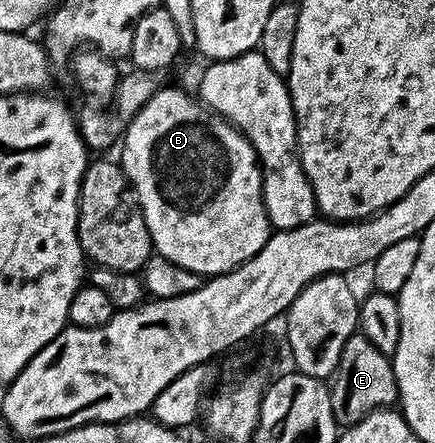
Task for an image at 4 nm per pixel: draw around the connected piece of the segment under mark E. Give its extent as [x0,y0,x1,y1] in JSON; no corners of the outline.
[330,331,399,426]

